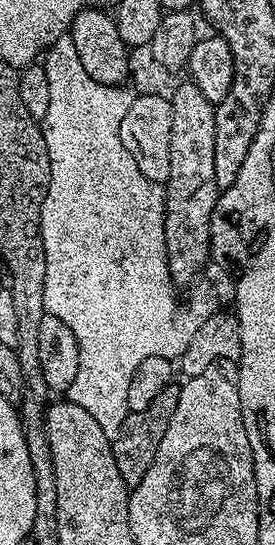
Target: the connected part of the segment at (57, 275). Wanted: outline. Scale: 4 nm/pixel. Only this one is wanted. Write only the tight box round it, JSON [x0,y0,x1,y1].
[41,36,220,436]

